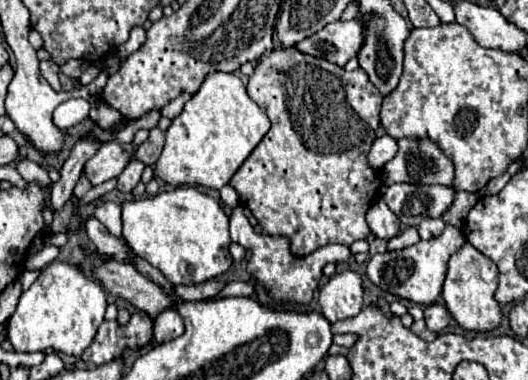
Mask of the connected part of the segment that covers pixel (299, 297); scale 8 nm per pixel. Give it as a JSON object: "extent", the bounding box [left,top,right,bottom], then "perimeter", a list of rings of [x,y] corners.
{"extent":[231,205,351,303],"perimeter":[[[243,205],[233,207],[231,213],[231,239],[247,249],[251,249],[251,259],[247,263],[247,271],[265,287],[269,287],[271,297],[279,301],[293,301],[293,303],[309,303],[313,291],[319,285],[323,275],[323,267],[329,261],[345,261],[351,253],[347,245],[325,245],[307,257],[295,257],[289,251],[289,241],[285,237],[269,237],[257,235],[249,225],[249,219],[243,213]]]}

